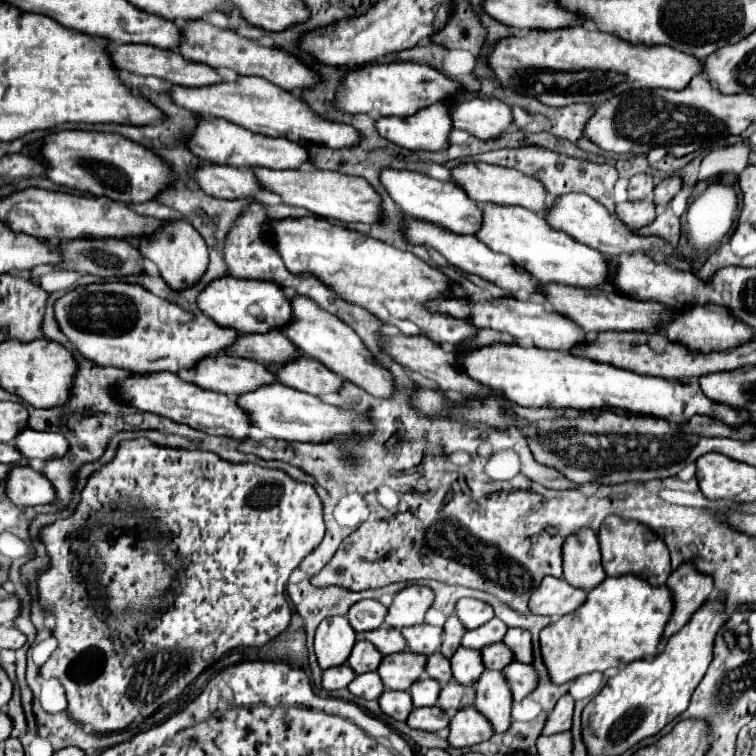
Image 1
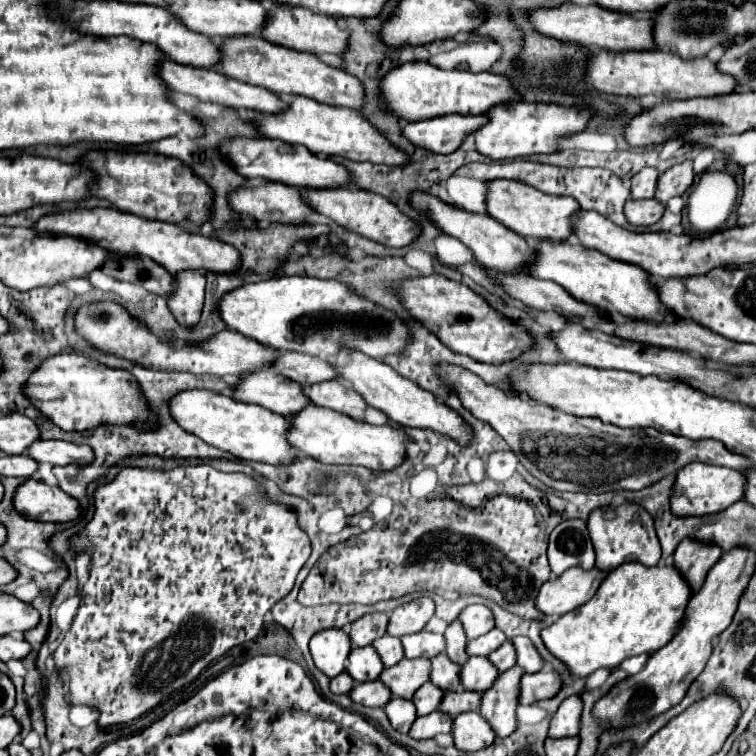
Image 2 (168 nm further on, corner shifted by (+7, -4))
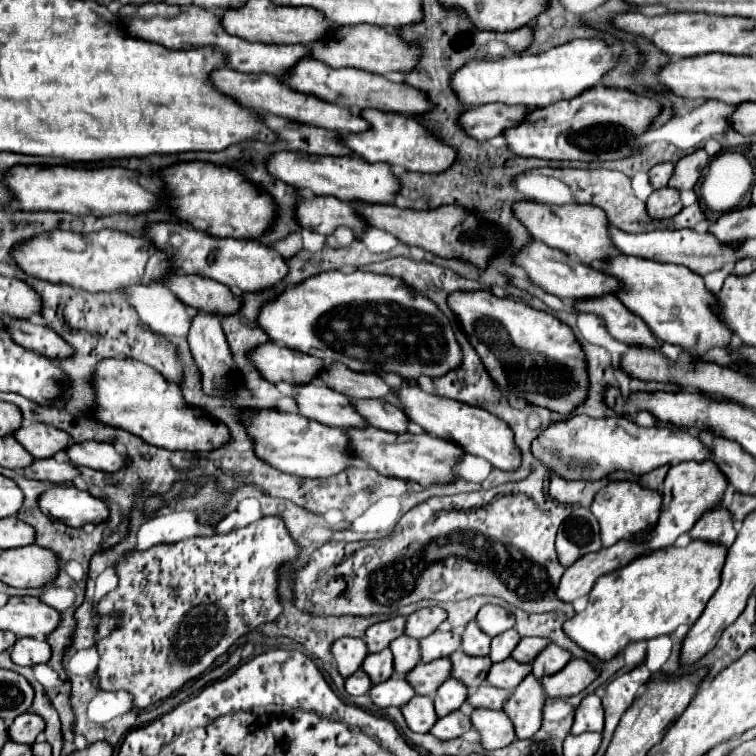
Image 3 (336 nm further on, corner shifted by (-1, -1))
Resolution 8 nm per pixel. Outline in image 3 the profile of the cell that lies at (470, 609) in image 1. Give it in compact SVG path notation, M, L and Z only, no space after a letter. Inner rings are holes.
M486 604L480 608L476 622L478 622L480 630L484 630L484 634L498 636L500 632L506 632L508 628L514 626L514 616L508 614L508 610L504 610L502 606Z

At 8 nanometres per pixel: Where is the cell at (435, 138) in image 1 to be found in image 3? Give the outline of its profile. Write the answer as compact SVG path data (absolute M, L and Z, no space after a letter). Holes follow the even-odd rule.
M484 104L468 108L464 114L460 114L460 128L474 140L490 140L498 136L504 128L520 124L528 110L528 106L504 104Z

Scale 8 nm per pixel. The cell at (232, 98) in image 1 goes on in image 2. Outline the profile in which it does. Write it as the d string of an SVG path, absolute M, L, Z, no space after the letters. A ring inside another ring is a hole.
M294 97L292 109L288 113L282 113L280 117L268 117L262 113L256 113L254 119L260 133L264 133L270 139L282 139L286 143L300 143L306 145L312 153L324 153L324 155L342 155L350 161L370 161L370 163L384 163L384 165L400 165L406 167L410 163L410 157L394 147L370 121L356 109L348 107L332 107L324 103L316 103L308 97Z

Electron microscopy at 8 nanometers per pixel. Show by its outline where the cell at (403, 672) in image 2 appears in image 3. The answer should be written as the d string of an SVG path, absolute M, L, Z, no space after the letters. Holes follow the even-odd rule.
M438 658L428 664L420 662L406 674L406 682L414 686L416 694L434 696L438 686L450 676L450 658Z

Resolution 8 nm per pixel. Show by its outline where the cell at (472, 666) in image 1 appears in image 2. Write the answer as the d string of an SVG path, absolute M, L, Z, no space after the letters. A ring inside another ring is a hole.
M470 657L466 665L462 665L460 677L462 677L464 689L484 693L500 677L500 671L486 657Z

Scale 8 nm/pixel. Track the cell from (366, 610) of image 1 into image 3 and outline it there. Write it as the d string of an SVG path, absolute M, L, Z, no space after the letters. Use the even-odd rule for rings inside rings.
M394 616L394 618L388 618L384 622L372 624L366 630L368 652L380 652L380 650L384 650L394 638L404 634L404 624L406 624L404 616Z

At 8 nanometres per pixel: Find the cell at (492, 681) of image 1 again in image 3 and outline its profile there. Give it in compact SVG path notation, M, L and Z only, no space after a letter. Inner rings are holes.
M528 674L528 678L524 678L524 682L520 682L520 686L516 686L516 690L508 696L502 710L512 720L516 738L530 738L540 728L544 700L544 690L534 674Z

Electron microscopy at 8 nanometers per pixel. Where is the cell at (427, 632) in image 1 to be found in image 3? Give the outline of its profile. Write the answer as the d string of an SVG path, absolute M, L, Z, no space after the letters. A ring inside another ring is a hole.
M436 630L428 638L420 640L420 652L422 652L422 662L432 662L436 658L446 658L452 652L460 648L460 636L454 632L442 632Z

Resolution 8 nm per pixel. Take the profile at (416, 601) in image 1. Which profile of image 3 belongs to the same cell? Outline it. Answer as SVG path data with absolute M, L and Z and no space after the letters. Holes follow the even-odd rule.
M440 606L420 608L408 616L404 632L406 632L406 636L420 640L420 638L432 634L444 620L446 620L446 610L442 610Z

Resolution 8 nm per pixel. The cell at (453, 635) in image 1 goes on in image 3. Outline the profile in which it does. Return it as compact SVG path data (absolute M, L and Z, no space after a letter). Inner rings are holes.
M472 620L468 622L464 634L462 634L462 652L470 656L488 656L490 652L490 636L486 636L478 624Z

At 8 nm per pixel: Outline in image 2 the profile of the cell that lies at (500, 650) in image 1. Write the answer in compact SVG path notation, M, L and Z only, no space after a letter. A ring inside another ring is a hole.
M506 641L500 649L496 649L496 653L492 653L492 657L488 657L500 671L508 671L510 667L516 665L516 649L512 641Z

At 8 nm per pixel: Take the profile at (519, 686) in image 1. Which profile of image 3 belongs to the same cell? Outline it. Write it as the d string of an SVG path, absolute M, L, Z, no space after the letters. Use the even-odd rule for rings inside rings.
M572 658L568 666L560 670L560 674L550 674L548 678L540 678L540 682L548 698L568 698L582 692L596 676L598 672L592 664L588 664L586 660Z

